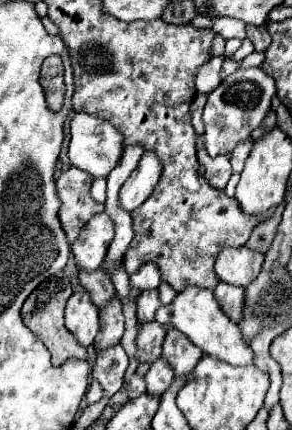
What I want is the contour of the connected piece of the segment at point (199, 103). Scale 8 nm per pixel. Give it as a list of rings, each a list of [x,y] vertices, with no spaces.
[[[196,94],[196,96],[194,96],[194,102],[192,102],[192,106],[190,106],[190,112],[192,112],[192,126],[194,126],[194,130],[196,130],[198,136],[204,132],[202,110],[204,110],[206,100],[208,100],[208,94]]]

